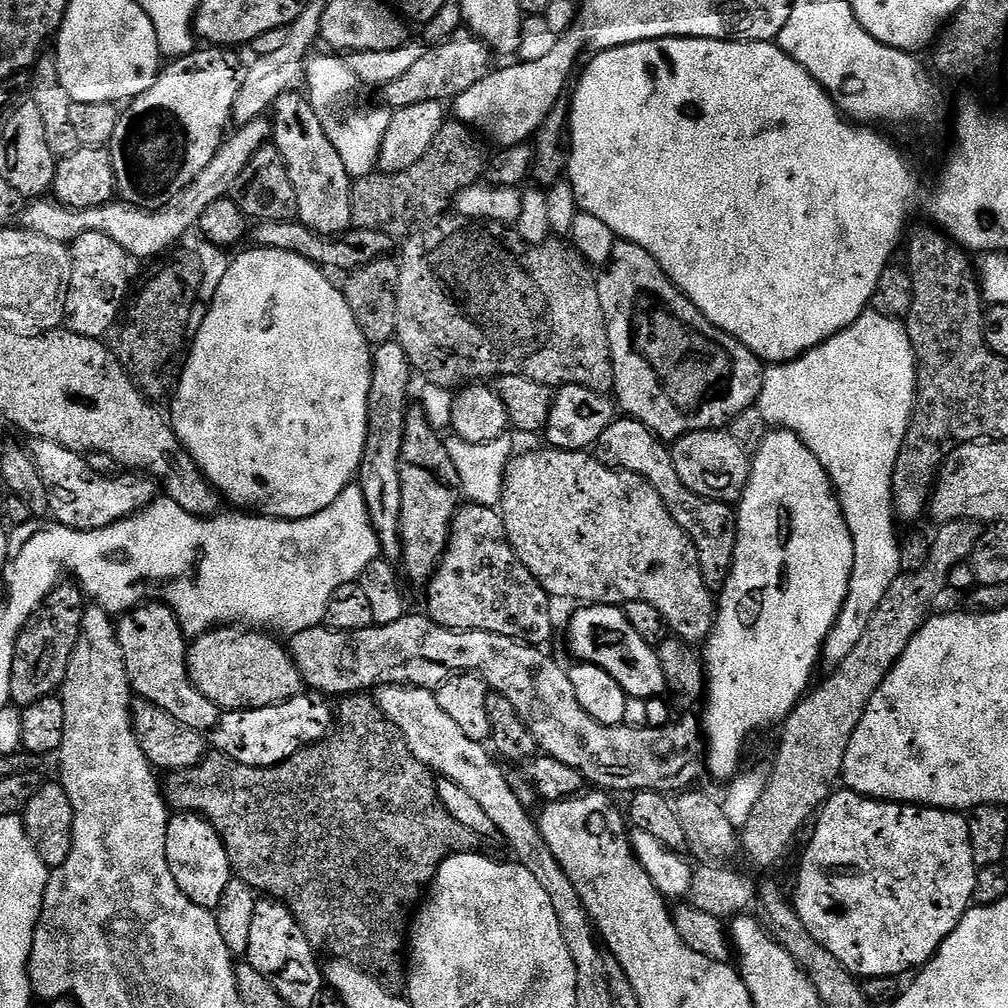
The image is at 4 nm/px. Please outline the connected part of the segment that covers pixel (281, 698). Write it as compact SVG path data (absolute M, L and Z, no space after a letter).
M221 626L212 629L210 632L204 632L201 636L195 637L188 644L188 677L190 682L197 690L200 691L206 698L210 698L210 702L214 702L219 708L225 710L247 710L249 708L265 708L266 706L274 706L275 704L281 704L286 702L290 698L301 695L302 681L300 678L300 671L298 666L292 661L292 654L288 651L287 647L283 643L279 644L275 635L269 634L264 630L249 630L244 626Z

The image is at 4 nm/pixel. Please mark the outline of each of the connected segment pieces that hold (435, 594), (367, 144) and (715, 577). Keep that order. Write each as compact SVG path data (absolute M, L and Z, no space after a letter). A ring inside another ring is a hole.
M471 502L457 508L456 516L452 519L448 548L444 551L440 565L436 567L436 573L428 581L426 591L428 591L426 615L443 628L454 628L458 632L486 630L522 640L533 646L547 645L547 640L552 636L553 601L534 578L534 574L530 574L530 570L526 570L526 566L522 566L522 562L514 554L508 541L504 519L496 508L487 508Z
M336 54L316 55L309 55L304 66L303 79L306 88L308 84L306 95L314 106L314 114L318 114L318 122L322 122L326 138L334 142L334 150L338 150L338 158L342 158L342 166L346 166L348 173L354 178L373 175L380 163L383 139L390 128L393 109L387 106L352 108L356 102L358 81L354 70L350 70L347 59Z
M631 418L613 420L610 426L606 426L606 430L602 430L602 438L598 438L594 446L594 455L607 468L633 472L635 476L648 480L650 486L654 486L654 490L658 490L674 522L678 522L678 526L690 538L690 542L694 542L698 550L698 562L702 566L702 578L713 590L723 588L732 573L734 562L737 509L731 504L702 498L686 486L682 486L682 478L678 478L678 470L674 470L669 445L637 420Z

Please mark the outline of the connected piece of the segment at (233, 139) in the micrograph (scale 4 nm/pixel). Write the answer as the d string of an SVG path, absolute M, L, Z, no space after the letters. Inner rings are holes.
M267 119L251 120L249 124L241 124L225 139L220 148L210 158L210 166L185 190L184 195L167 204L165 208L149 210L136 208L132 204L113 202L94 206L93 208L67 208L65 204L56 203L52 198L36 198L32 204L21 211L18 220L24 231L33 232L42 238L50 238L59 244L71 245L82 234L97 232L106 234L106 238L114 238L122 250L126 250L137 261L152 260L172 248L188 231L199 225L206 206L218 202L229 195L228 192L237 187L240 175L254 158L258 149L269 143L274 128Z

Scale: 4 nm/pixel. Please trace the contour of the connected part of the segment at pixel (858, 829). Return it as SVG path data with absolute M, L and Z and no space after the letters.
M851 790L840 791L833 791L815 817L816 829L813 830L812 837L808 840L808 849L805 850L804 857L800 860L800 877L796 880L794 907L802 918L806 930L810 930L810 934L818 938L818 942L822 942L822 946L826 946L826 950L830 950L830 954L834 954L834 958L838 958L838 962L853 976L857 978L870 976L900 978L903 977L903 972L910 971L911 973L927 964L940 949L945 938L956 929L958 922L967 914L968 909L973 907L972 895L977 866L970 846L968 821L956 810L929 808L918 804L897 804L860 796Z

